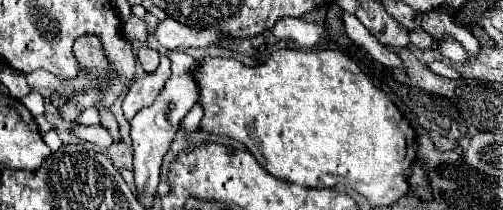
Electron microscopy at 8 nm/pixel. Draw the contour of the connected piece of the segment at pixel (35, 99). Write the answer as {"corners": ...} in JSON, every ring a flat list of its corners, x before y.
{"corners":[[30,92,30,94,26,94,24,98,22,98,22,104,34,114,34,116,42,116,46,110,44,110,44,98,42,98,42,94,38,94,38,92]]}

